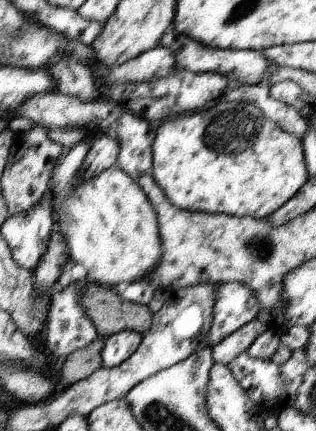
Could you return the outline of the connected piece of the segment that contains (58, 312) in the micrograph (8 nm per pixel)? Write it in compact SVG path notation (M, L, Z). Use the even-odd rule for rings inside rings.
M76 282L50 296L46 345L52 355L68 357L76 350L86 349L98 338L96 326L82 315Z

